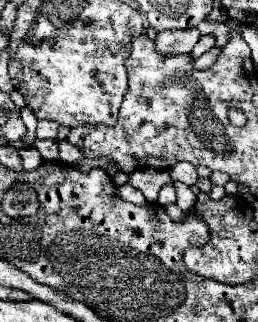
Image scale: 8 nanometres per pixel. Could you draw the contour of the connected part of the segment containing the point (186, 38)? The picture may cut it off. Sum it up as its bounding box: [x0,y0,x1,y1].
[156,28,200,54]

